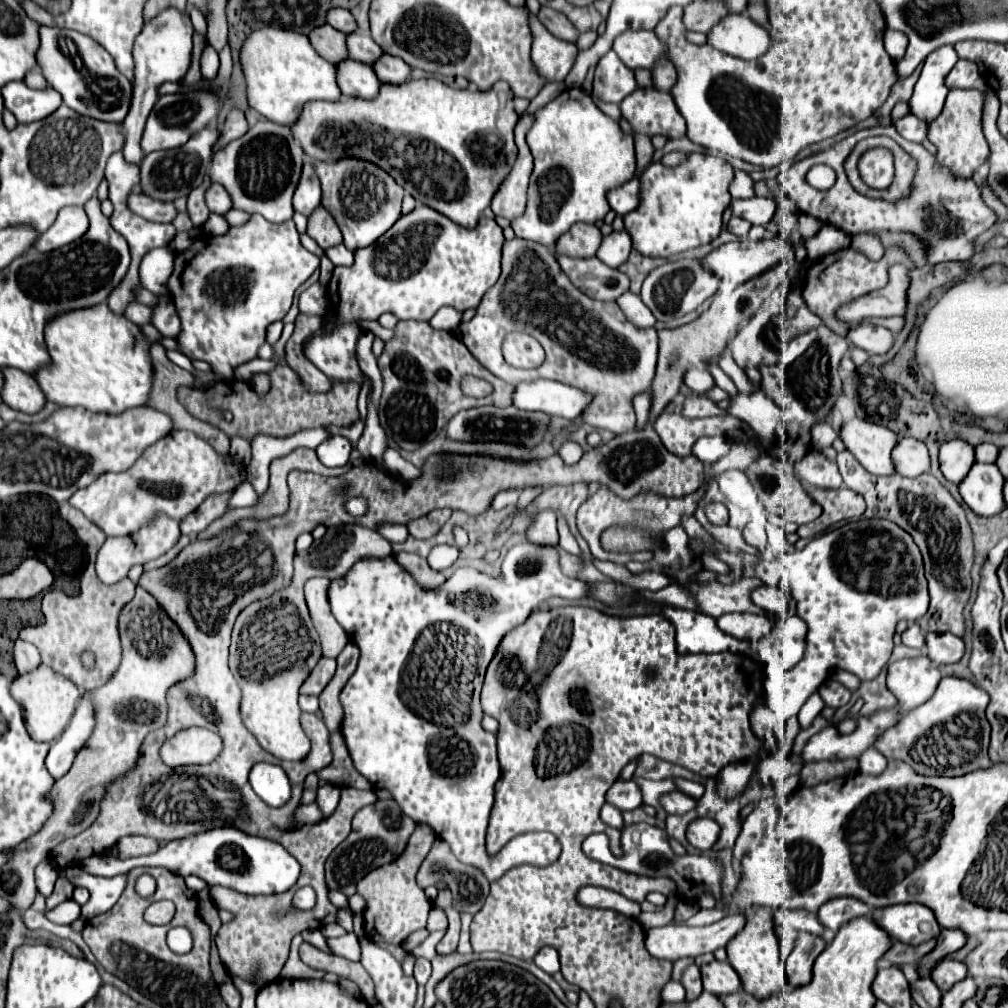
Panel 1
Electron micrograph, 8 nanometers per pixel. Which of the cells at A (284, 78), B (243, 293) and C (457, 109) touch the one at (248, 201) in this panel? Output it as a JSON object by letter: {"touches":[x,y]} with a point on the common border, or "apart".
{"A":{"touches":[276,123]},"B":{"touches":[270,221]},"C":{"touches":[298,143]}}

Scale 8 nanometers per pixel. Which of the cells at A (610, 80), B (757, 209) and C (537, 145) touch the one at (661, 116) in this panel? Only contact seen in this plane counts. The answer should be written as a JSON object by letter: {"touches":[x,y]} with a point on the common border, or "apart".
{"A":{"touches":[629,93]},"B":"apart","C":{"touches":[635,155]}}

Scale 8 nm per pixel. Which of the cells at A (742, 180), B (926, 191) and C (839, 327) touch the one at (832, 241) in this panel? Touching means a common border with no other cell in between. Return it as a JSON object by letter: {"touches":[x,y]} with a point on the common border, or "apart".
{"A":"apart","B":{"touches":[838,227]},"C":{"touches":[829,251]}}

